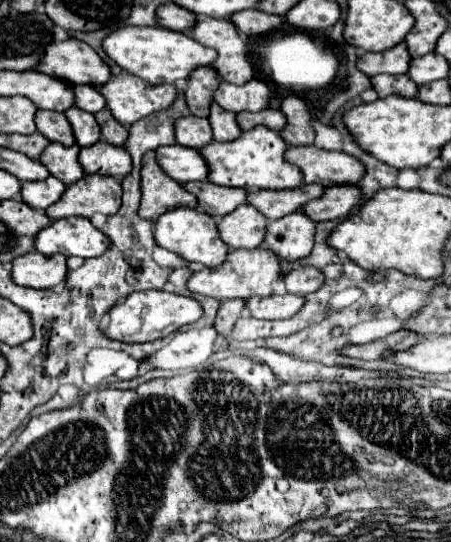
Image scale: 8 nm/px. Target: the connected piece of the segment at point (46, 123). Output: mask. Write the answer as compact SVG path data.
M39 111L35 117L37 123L37 131L41 135L45 135L49 141L57 141L65 147L75 145L75 137L73 137L73 129L69 127L69 121L63 113L59 111Z

